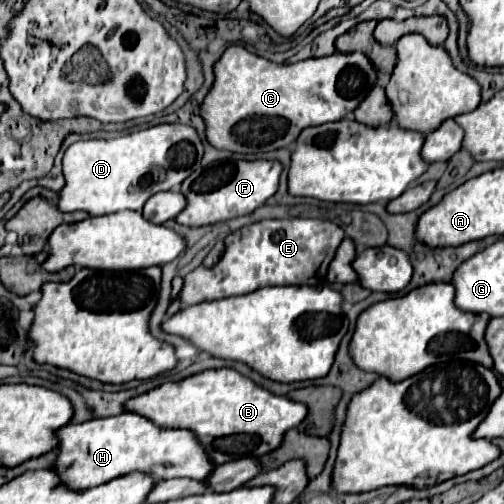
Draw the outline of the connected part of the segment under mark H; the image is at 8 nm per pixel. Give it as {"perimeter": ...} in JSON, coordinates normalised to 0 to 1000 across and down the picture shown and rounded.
{"perimeter":[[[246,817],[234,825],[187,829],[163,841],[135,841],[119,849],[119,889],[107,933],[119,940],[131,964],[167,972],[210,960],[270,933],[306,940],[317,952],[361,944],[409,952],[425,925],[429,921],[413,909],[413,897],[397,873],[389,873],[381,853],[317,849],[270,817]]]}

